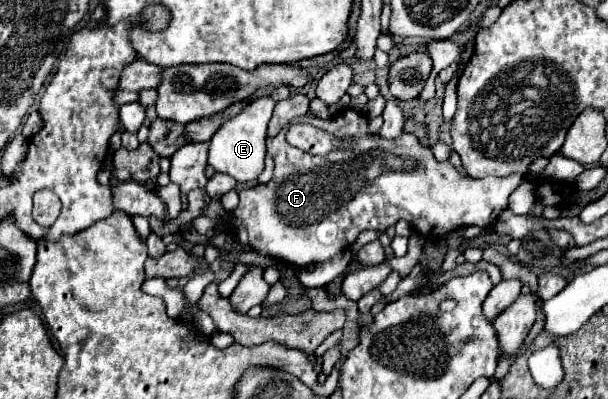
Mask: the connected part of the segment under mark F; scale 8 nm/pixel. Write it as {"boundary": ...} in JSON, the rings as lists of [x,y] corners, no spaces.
{"boundary":[[[352,108],[340,112],[338,116],[334,116],[332,120],[326,120],[326,122],[316,120],[316,118],[312,118],[312,116],[302,116],[302,118],[294,118],[294,120],[292,120],[292,124],[298,124],[298,122],[316,124],[318,128],[322,128],[322,130],[326,130],[326,132],[334,132],[336,138],[350,138],[350,140],[354,140],[354,144],[352,144],[350,148],[342,148],[342,150],[336,148],[336,150],[332,150],[332,152],[328,152],[328,154],[324,154],[324,156],[312,156],[312,154],[308,154],[308,152],[304,152],[304,150],[300,150],[300,148],[294,148],[294,146],[290,146],[290,144],[286,142],[286,132],[288,132],[288,126],[286,126],[286,130],[280,130],[278,136],[268,138],[268,142],[266,142],[268,154],[272,154],[272,158],[274,158],[274,162],[276,162],[274,176],[272,176],[270,184],[264,184],[264,186],[262,186],[262,184],[256,184],[256,186],[244,188],[244,190],[240,192],[240,206],[238,206],[234,212],[228,212],[228,214],[230,214],[230,224],[232,224],[232,228],[238,228],[238,226],[246,226],[246,228],[248,228],[248,240],[250,240],[250,246],[252,246],[256,252],[260,252],[262,256],[280,258],[280,260],[284,260],[284,262],[290,262],[290,264],[298,266],[298,268],[304,268],[304,266],[310,266],[310,264],[316,264],[316,262],[330,260],[332,256],[336,256],[338,252],[342,252],[342,250],[346,250],[350,244],[354,244],[354,240],[358,238],[360,232],[364,232],[364,230],[386,230],[388,226],[394,226],[398,220],[408,220],[410,226],[412,226],[418,234],[422,234],[422,236],[426,236],[426,238],[440,238],[440,236],[444,238],[444,236],[448,236],[450,232],[454,232],[454,230],[458,230],[458,228],[466,228],[466,226],[480,226],[480,228],[492,226],[492,224],[496,222],[496,218],[508,208],[508,198],[510,198],[510,194],[512,194],[512,192],[522,184],[522,180],[524,180],[522,174],[510,174],[510,176],[504,176],[504,178],[496,178],[496,176],[470,178],[470,176],[464,176],[464,174],[460,174],[460,172],[450,164],[450,160],[438,162],[438,160],[432,156],[432,150],[426,148],[426,146],[422,146],[422,144],[418,142],[418,138],[416,138],[414,134],[410,134],[410,132],[402,132],[402,136],[396,138],[396,140],[384,140],[384,138],[380,138],[380,136],[370,134],[370,132],[368,132],[368,118],[366,118],[364,114],[352,110]]]}

